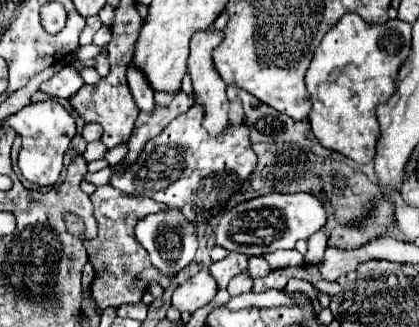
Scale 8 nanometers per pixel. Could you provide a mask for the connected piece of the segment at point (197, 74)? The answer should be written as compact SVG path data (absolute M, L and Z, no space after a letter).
M204 30L204 32L196 32L192 36L190 42L190 58L188 58L188 74L192 78L192 86L194 86L194 96L196 102L204 108L204 120L202 126L204 130L208 130L210 136L220 136L226 126L228 126L228 98L226 98L226 84L222 82L220 76L216 76L216 70L212 66L212 50L216 44L222 42L222 32L214 32L214 30Z

